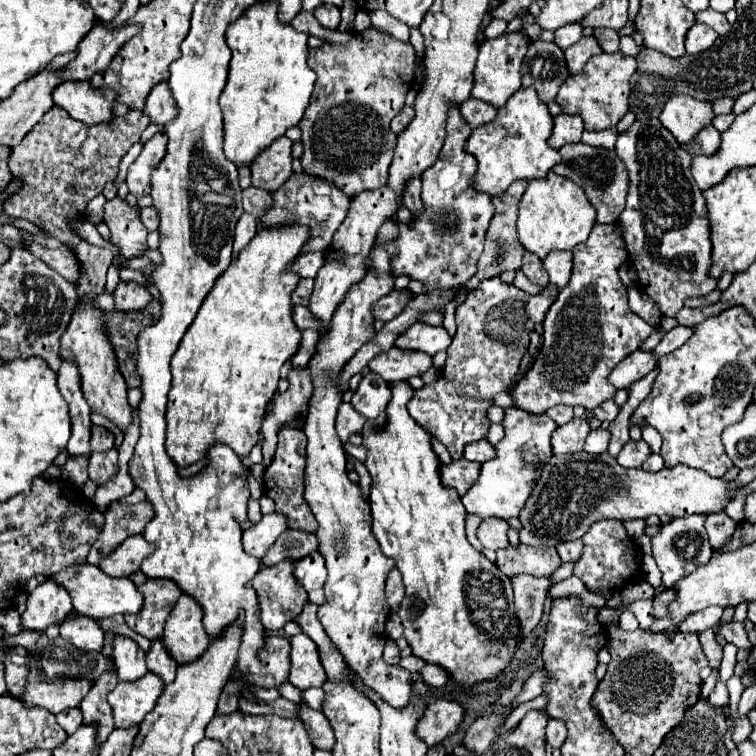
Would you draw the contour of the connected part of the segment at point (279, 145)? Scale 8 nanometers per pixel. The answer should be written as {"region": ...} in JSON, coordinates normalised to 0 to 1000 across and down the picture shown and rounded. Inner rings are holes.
{"region":[[[377,179],[364,184],[356,197],[351,197],[340,210],[337,218],[332,218],[332,239],[337,247],[351,250],[351,253],[366,253],[385,231],[385,192],[388,187],[380,184]]]}

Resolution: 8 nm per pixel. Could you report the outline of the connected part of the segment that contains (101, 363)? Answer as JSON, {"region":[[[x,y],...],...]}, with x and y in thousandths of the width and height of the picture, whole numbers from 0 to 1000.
{"region":[[[112,406],[110,411],[99,411],[89,438],[81,446],[81,472],[94,472],[104,483],[104,493],[110,499],[110,520],[120,544],[139,549],[149,562],[165,570],[173,562],[173,538],[168,533],[168,509],[163,496],[157,493],[152,464],[147,462],[142,446],[136,446],[136,411],[128,406]]]}

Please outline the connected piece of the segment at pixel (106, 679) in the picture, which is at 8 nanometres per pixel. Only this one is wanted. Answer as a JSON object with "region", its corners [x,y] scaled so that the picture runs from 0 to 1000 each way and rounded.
{"region":[[[136,890],[104,933],[104,938],[110,940],[110,956],[131,959],[131,983],[136,983],[144,975],[144,970],[152,964],[149,940],[147,933],[142,930],[142,917],[155,906],[155,901],[157,898],[152,893]]]}

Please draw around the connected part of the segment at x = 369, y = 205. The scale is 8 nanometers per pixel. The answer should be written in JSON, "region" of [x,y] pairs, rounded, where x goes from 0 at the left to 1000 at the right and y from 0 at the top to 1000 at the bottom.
{"region":[[[512,245],[501,247],[501,250],[493,250],[493,253],[480,253],[480,255],[467,261],[462,282],[459,282],[459,290],[446,303],[435,329],[430,332],[433,343],[430,343],[427,353],[422,356],[422,361],[417,366],[417,382],[411,388],[409,409],[411,409],[411,414],[417,414],[430,427],[430,433],[435,430],[443,406],[454,398],[459,382],[467,374],[472,374],[472,372],[478,372],[483,366],[483,361],[485,361],[483,343],[491,335],[491,327],[496,321],[496,313],[499,313],[499,303],[504,300],[504,295],[512,287],[517,287],[522,282],[525,274],[528,274],[525,261],[522,261],[522,255],[517,250],[512,250]]]}

